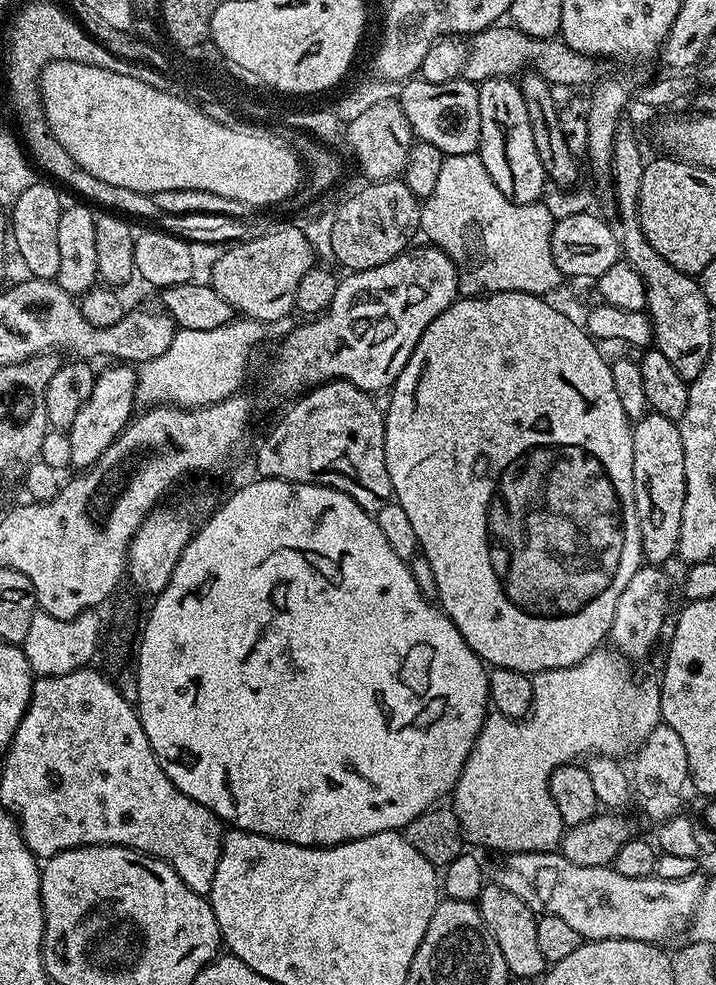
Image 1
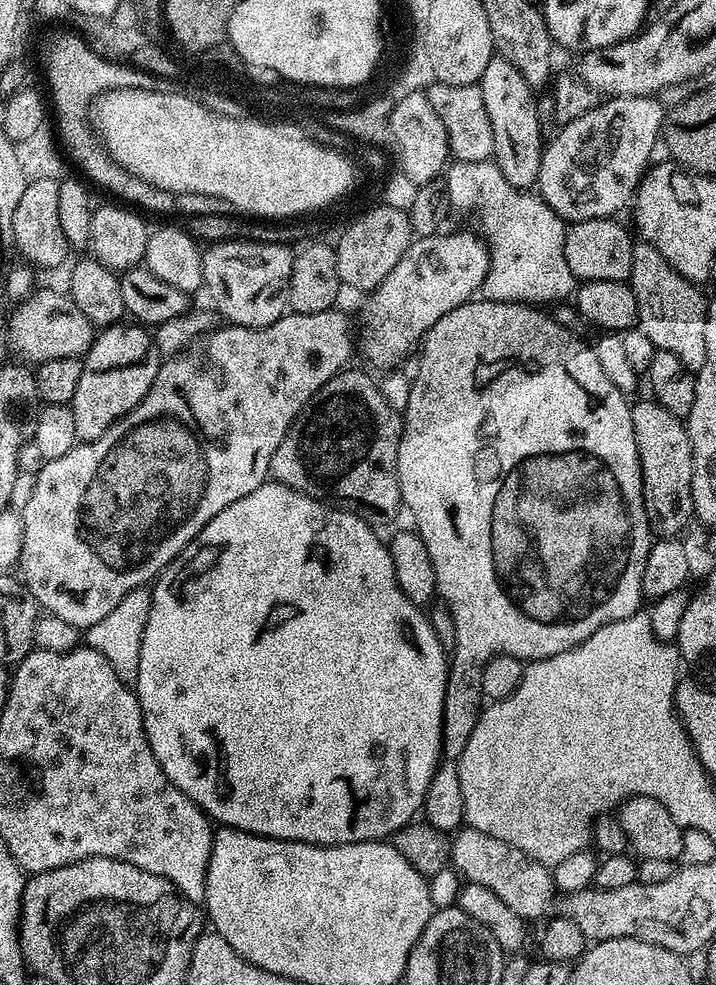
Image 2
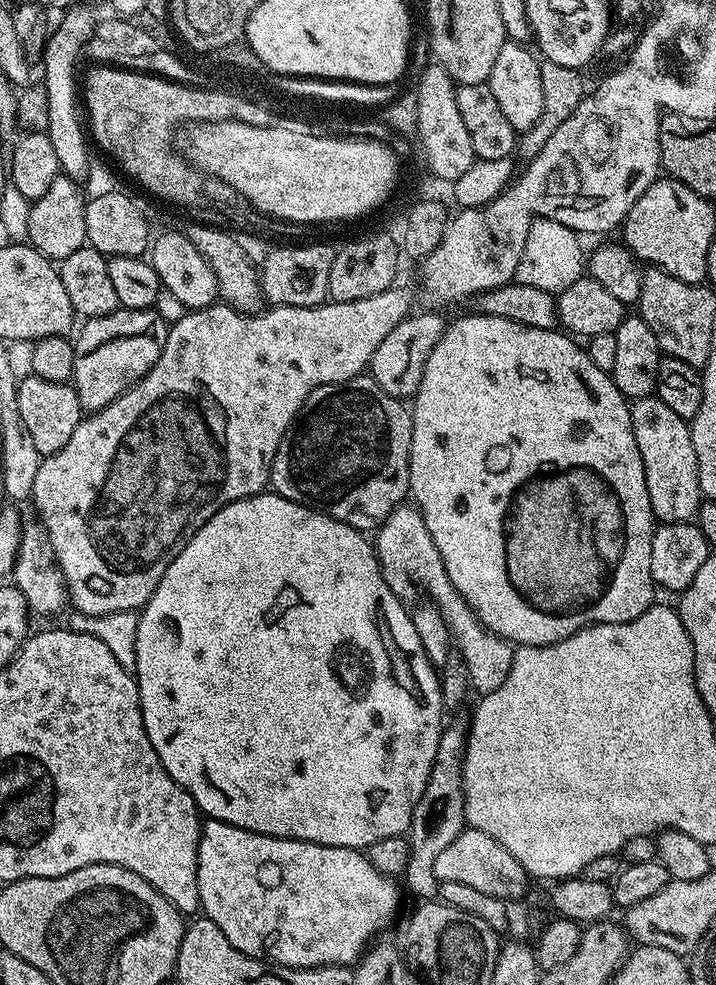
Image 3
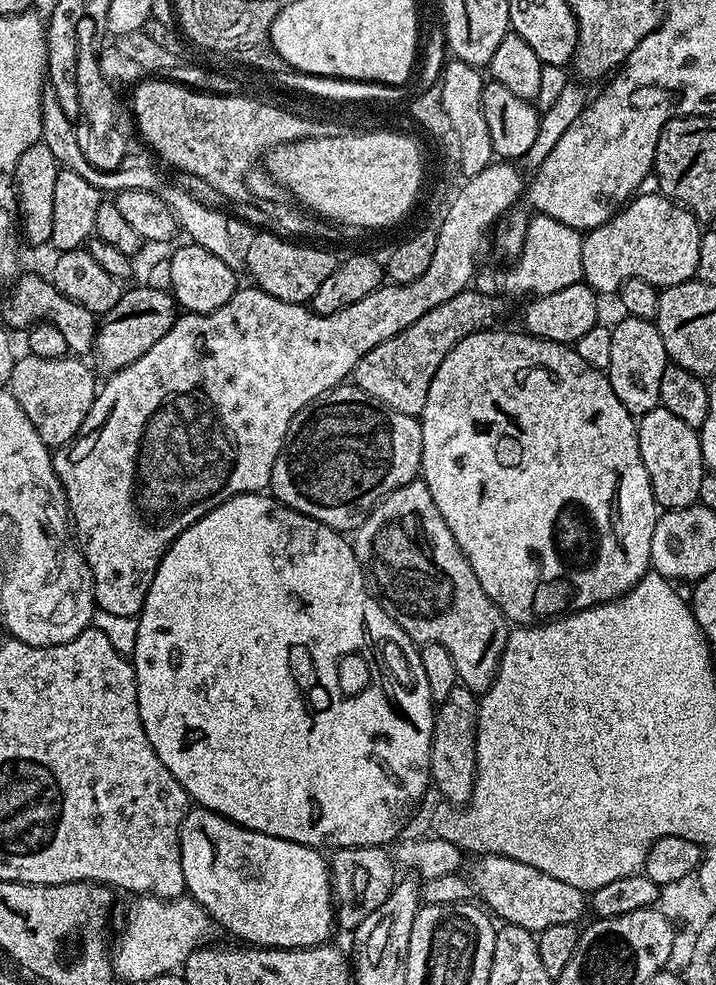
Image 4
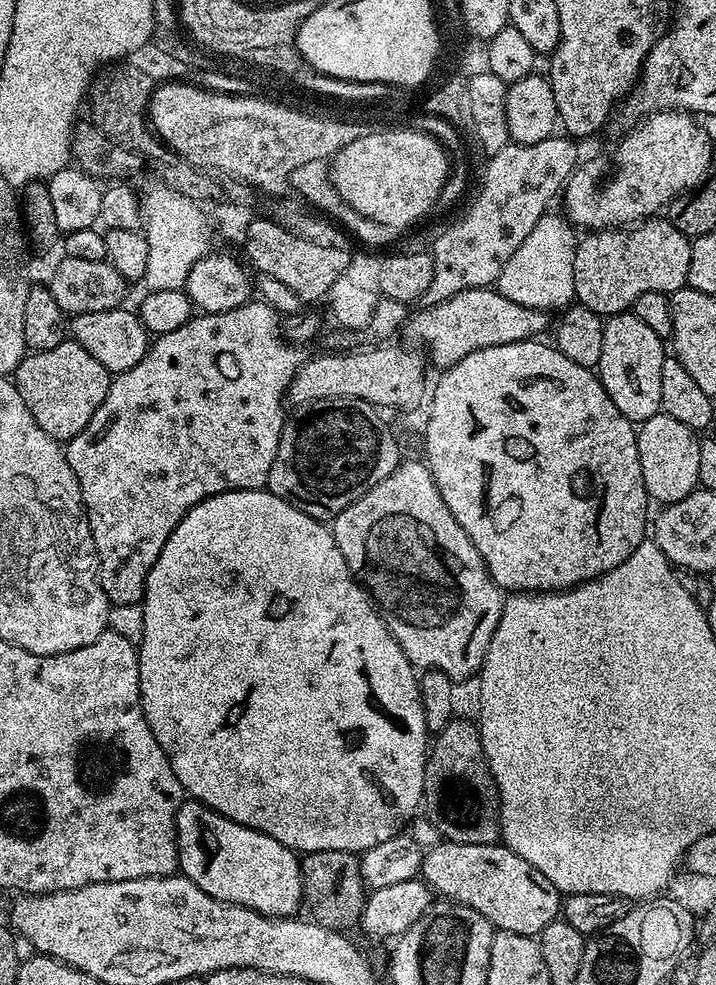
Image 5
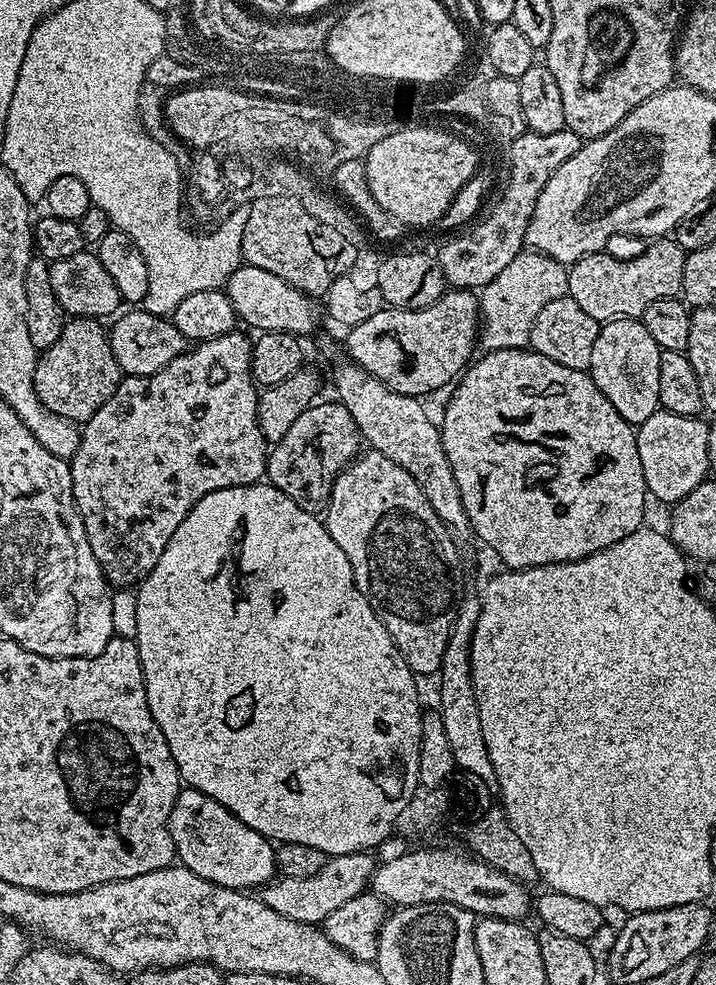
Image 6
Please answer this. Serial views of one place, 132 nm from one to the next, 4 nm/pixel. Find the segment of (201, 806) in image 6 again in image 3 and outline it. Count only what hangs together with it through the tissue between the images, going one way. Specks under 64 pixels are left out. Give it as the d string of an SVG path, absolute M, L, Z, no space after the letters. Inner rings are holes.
M205 819L200 826L200 845L198 846L198 894L203 915L230 938L230 946L242 950L242 954L281 964L287 968L325 968L331 964L352 966L364 955L373 943L376 932L380 931L394 916L400 906L401 889L396 889L397 881L391 876L383 876L363 851L355 848L335 848L325 844L311 844L309 840L283 840L277 836L263 836L221 820Z

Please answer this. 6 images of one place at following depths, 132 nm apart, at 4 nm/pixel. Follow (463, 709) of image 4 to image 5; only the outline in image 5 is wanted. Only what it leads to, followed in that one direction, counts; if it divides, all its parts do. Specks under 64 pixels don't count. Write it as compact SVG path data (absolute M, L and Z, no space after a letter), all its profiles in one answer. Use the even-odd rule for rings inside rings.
M453 718L441 732L435 733L430 744L428 753L428 765L424 767L424 799L423 803L428 804L426 815L432 821L437 833L443 839L459 844L494 844L501 839L500 835L500 795L494 774L488 765L488 759L482 746L480 729L475 723L468 720ZM444 788L465 788L468 792L473 792L472 800L476 803L477 820L455 820L456 812L448 804L443 804Z

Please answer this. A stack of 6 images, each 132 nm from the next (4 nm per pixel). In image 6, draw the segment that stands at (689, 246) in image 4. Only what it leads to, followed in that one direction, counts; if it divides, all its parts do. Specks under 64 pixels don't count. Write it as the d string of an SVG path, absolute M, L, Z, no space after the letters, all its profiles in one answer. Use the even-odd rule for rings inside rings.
M656 238L645 252L623 260L620 256L611 256L611 251L595 252L583 256L568 268L568 294L598 321L621 320L624 316L638 318L658 298L676 296L682 286L682 266L685 249L672 238Z

